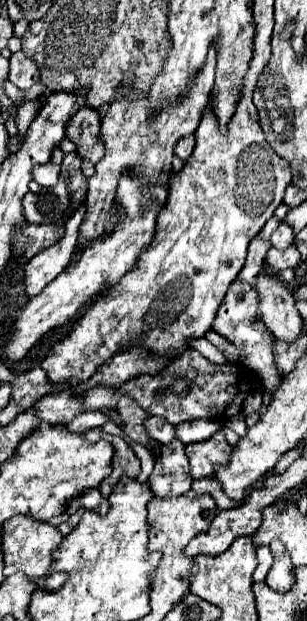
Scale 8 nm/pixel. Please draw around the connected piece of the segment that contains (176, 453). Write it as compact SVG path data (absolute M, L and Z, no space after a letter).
M173 439L169 445L161 447L161 455L155 459L155 467L147 483L161 499L185 495L191 489L193 479L189 475L185 445L181 441Z

